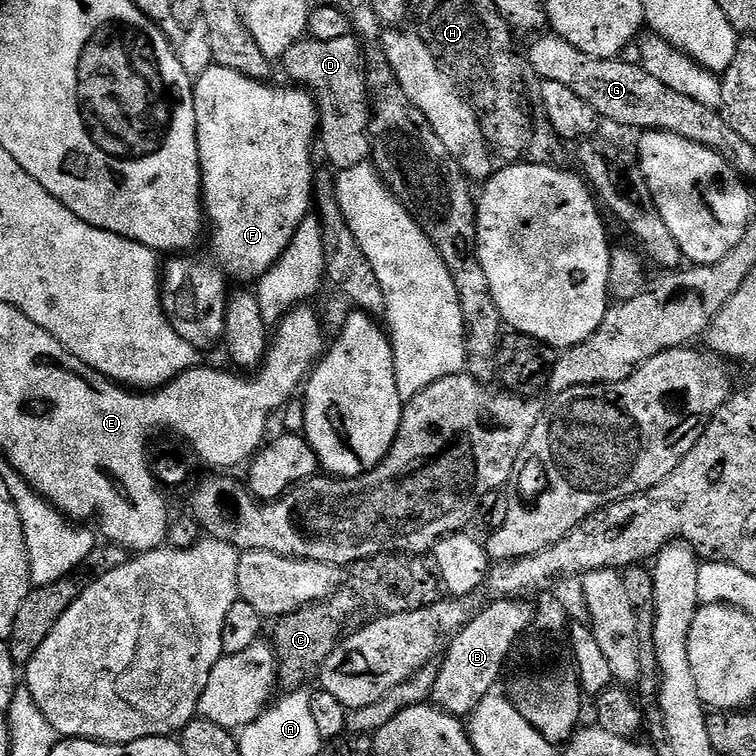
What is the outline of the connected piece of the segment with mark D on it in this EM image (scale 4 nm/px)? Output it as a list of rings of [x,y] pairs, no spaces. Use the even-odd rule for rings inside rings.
[[[355,35],[346,38],[333,38],[330,42],[318,42],[311,38],[299,40],[282,58],[284,72],[293,85],[309,92],[316,99],[316,109],[320,115],[318,129],[319,147],[324,147],[324,156],[336,167],[336,170],[353,168],[365,163],[372,155],[372,137],[368,134],[370,123],[370,80],[360,69],[360,44]]]

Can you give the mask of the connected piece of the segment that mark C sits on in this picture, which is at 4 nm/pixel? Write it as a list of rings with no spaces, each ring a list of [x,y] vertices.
[[[389,554],[386,556],[375,556],[372,560],[359,560],[356,564],[347,569],[344,583],[337,588],[333,596],[328,596],[324,600],[319,600],[317,604],[307,604],[301,608],[296,608],[290,614],[275,617],[272,628],[270,643],[276,649],[276,667],[278,669],[278,684],[285,693],[299,692],[307,689],[307,684],[315,685],[320,679],[320,671],[330,658],[330,654],[335,650],[345,635],[348,623],[355,616],[367,617],[369,614],[402,614],[403,612],[413,612],[422,610],[436,603],[442,592],[442,584],[437,573],[431,567],[423,564],[423,559],[412,554]]]

